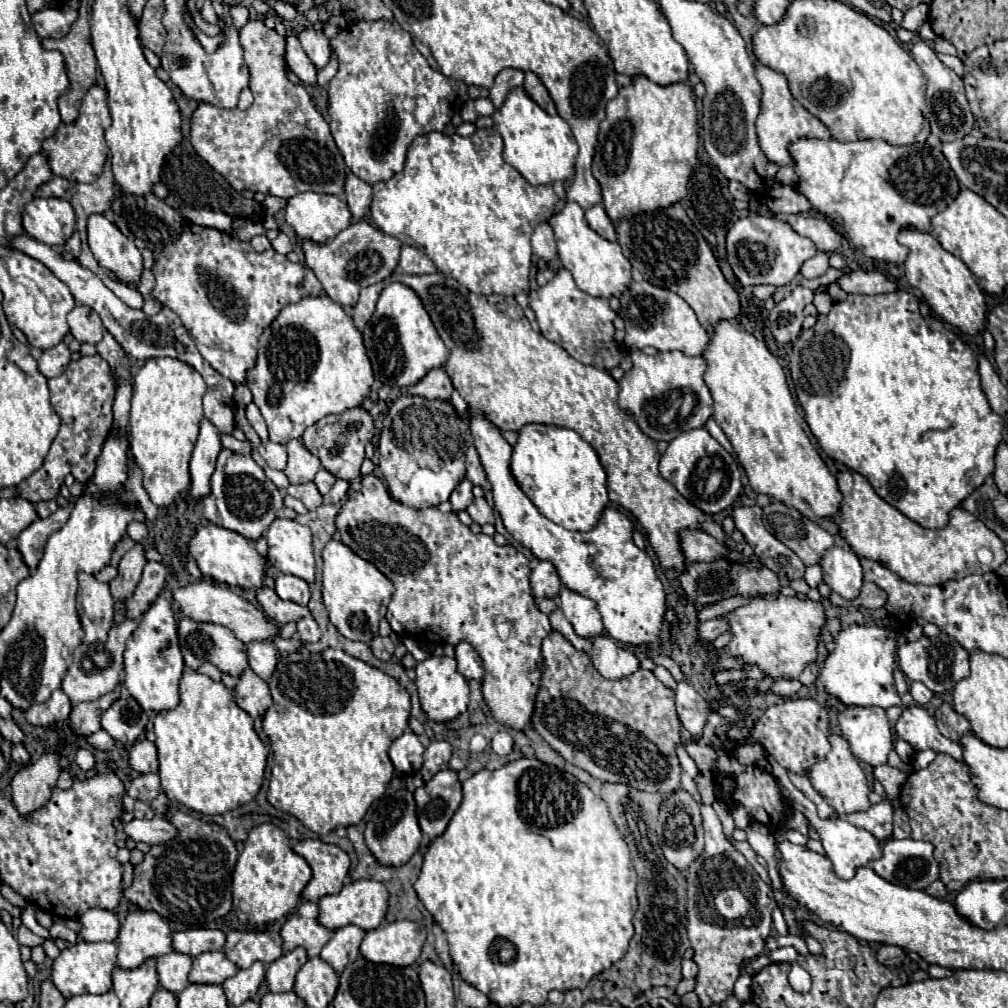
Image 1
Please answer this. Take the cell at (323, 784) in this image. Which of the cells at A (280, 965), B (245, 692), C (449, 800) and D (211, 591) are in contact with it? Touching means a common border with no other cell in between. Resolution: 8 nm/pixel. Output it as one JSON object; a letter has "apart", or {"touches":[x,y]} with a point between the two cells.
{"A":"apart","B":{"touches":[271,698]},"C":"apart","D":{"touches":[291,653]}}

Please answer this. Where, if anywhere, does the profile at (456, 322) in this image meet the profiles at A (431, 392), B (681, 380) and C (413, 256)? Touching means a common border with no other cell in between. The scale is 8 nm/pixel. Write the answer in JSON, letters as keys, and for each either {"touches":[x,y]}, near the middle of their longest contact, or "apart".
{"A":{"touches":[449,377]},"B":{"touches":[632,416]},"C":{"touches":[416,274]}}

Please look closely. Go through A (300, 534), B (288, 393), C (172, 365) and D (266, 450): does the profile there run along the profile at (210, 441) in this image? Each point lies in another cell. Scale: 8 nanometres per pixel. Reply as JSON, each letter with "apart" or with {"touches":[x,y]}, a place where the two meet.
{"A":"apart","B":"apart","C":{"touches":[191,454]},"D":"apart"}

